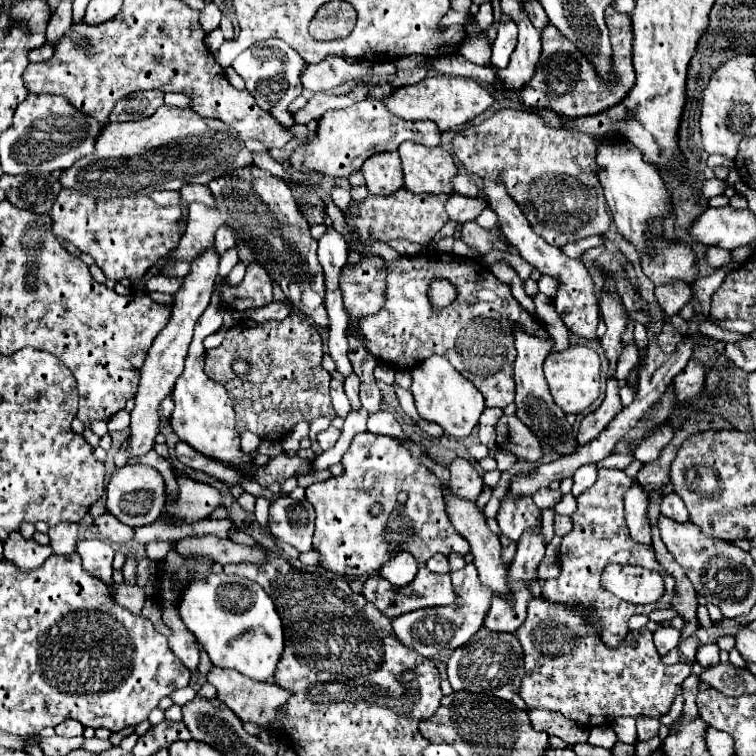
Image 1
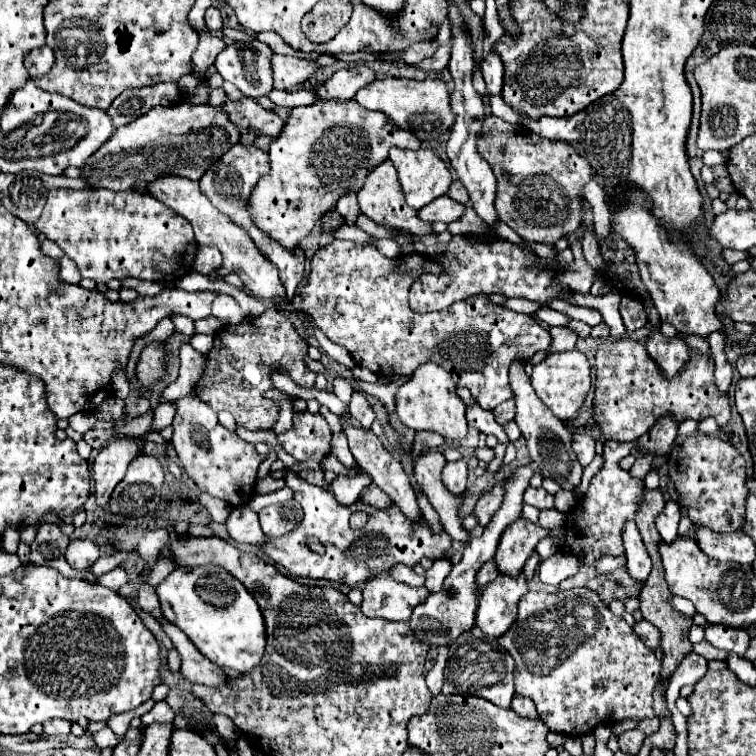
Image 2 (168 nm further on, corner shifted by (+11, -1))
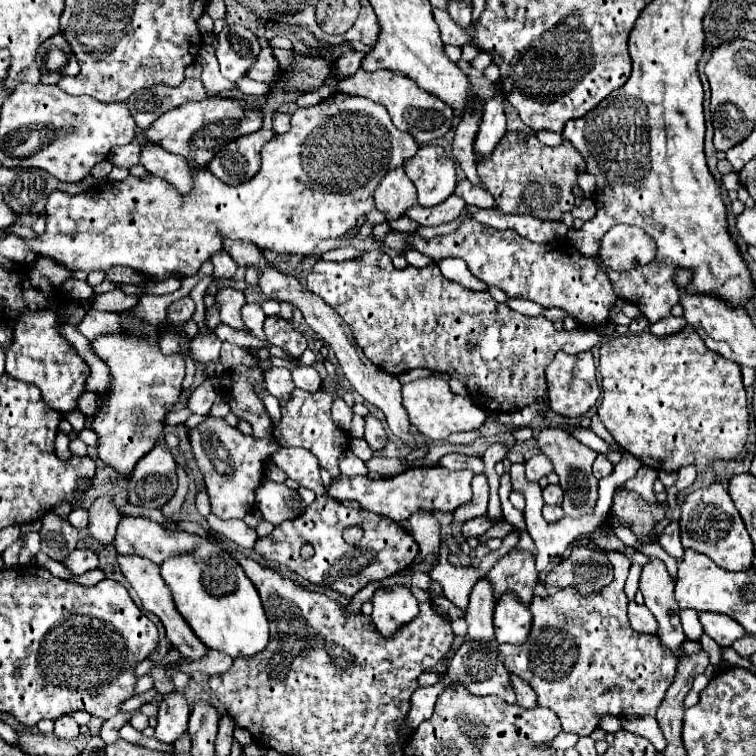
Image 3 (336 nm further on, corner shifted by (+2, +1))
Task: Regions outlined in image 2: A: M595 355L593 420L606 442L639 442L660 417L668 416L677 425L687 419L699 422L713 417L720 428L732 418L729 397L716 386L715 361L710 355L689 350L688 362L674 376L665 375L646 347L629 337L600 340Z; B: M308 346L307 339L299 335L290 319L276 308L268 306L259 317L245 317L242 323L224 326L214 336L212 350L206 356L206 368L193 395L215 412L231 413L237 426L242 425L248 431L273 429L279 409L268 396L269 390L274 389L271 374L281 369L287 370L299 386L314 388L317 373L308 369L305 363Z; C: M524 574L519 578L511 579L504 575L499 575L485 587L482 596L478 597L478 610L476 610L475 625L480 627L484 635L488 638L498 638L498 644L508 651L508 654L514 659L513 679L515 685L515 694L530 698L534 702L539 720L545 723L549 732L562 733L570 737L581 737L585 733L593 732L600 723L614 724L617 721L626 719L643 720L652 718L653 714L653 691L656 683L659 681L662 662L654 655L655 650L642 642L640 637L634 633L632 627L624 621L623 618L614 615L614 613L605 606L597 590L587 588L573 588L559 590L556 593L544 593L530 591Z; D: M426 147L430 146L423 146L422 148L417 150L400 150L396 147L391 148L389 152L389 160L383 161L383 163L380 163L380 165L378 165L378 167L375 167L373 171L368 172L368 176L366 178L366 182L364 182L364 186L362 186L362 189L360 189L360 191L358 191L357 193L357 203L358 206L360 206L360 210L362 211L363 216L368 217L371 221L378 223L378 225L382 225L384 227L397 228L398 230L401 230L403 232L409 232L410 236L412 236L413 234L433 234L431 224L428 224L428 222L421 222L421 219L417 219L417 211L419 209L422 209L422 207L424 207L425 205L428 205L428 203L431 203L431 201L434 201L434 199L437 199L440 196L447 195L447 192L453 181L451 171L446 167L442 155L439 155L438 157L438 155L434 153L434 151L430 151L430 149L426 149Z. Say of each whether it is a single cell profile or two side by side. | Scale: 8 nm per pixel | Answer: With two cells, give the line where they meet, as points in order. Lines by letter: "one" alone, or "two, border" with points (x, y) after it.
A: one
B: one
C: two, border (528, 589), (517, 601), (515, 620), (499, 638)
D: two, border (389, 159), (397, 173), (405, 201), (416, 211)

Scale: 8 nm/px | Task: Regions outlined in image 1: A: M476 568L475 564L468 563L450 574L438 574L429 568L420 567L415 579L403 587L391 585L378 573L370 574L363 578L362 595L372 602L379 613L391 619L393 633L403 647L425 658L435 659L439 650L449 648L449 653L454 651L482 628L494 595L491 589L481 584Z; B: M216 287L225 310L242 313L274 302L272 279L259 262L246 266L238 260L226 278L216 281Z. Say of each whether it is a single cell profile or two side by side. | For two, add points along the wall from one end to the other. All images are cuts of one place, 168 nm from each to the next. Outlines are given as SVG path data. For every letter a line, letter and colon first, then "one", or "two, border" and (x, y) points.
A: two, border (450, 574), (451, 584), (457, 594), (452, 603), (412, 609), (391, 619)
B: two, border (246, 266), (245, 273), (238, 283), (232, 284), (226, 278)

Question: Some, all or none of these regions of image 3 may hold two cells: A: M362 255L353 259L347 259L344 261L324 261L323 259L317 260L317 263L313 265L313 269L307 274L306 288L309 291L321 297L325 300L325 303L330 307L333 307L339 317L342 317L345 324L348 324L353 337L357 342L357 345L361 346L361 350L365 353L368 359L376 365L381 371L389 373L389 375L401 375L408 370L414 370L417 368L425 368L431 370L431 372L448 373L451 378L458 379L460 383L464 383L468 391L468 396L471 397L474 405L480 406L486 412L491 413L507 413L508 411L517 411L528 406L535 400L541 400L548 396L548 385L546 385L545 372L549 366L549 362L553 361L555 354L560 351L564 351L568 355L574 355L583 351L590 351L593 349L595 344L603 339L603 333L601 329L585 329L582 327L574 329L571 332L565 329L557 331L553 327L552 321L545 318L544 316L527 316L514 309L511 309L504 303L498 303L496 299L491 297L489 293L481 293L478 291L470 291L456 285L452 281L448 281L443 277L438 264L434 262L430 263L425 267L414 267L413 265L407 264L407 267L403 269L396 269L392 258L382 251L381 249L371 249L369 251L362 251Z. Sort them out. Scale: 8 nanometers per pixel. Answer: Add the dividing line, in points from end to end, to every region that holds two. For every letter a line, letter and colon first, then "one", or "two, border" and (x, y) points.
A: one

